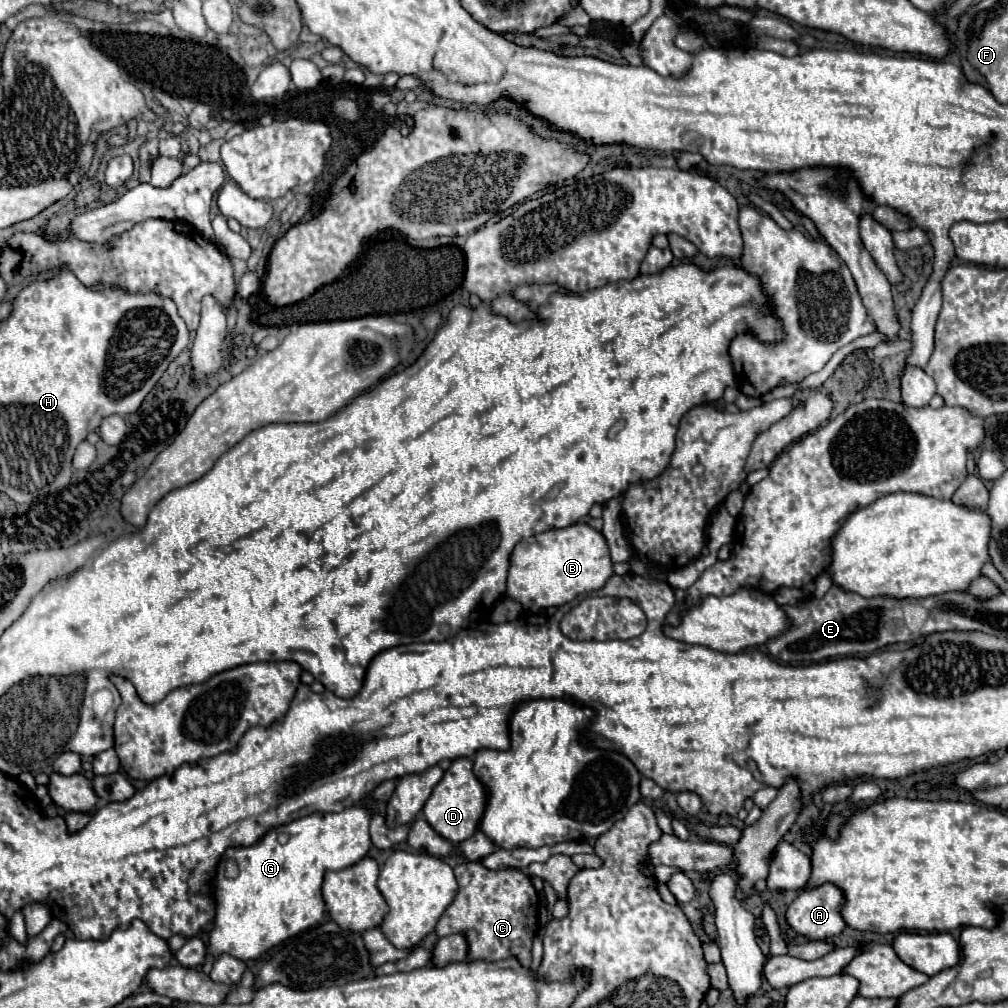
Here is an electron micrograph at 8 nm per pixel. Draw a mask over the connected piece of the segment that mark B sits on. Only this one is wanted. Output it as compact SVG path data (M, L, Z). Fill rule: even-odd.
M574 523L564 529L546 529L516 543L510 555L506 595L526 611L532 611L534 601L534 613L538 613L546 607L560 607L580 593L600 589L612 573L612 559L602 533L586 523Z

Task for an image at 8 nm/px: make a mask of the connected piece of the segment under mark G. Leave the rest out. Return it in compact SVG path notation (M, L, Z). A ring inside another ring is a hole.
M362 805L346 807L340 813L312 813L312 815L294 819L288 825L278 825L278 827L270 829L254 845L226 849L224 859L234 857L238 861L240 873L236 879L228 879L228 877L224 877L222 863L216 867L216 877L214 877L216 883L212 881L216 917L214 917L214 929L208 935L206 961L202 965L202 971L210 973L214 967L214 961L222 953L228 953L240 961L258 959L262 953L276 947L278 943L318 925L324 917L324 901L322 901L322 893L320 893L322 877L326 871L338 871L338 869L354 865L368 853L368 849L370 849L370 835L368 835L370 815L372 815L372 811ZM280 835L286 837L284 843L280 843L280 839L278 839Z

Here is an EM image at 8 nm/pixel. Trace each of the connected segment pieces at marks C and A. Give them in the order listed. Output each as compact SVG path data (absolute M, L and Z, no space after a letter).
M458 863L454 875L460 885L456 899L444 911L436 925L436 935L462 933L468 943L468 961L476 959L504 959L508 955L518 957L522 967L532 961L532 941L538 931L538 893L528 875L518 869L490 871L482 863Z
M826 883L812 891L802 891L786 911L786 923L798 935L812 941L830 939L846 927L840 915L842 893L834 885Z

